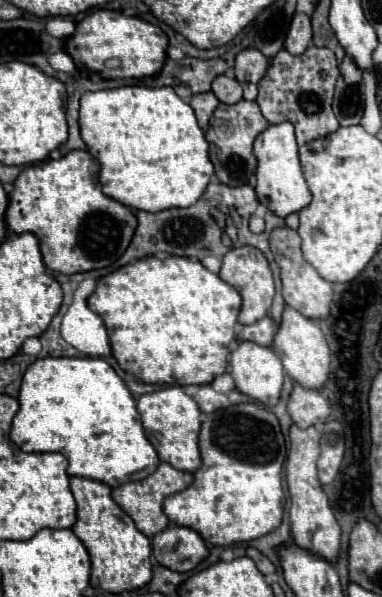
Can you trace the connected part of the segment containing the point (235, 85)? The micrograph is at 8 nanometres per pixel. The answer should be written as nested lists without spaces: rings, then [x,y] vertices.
[[[218,75],[212,81],[212,91],[218,97],[218,101],[226,105],[234,105],[242,99],[242,85],[234,77],[228,77],[228,75]]]

